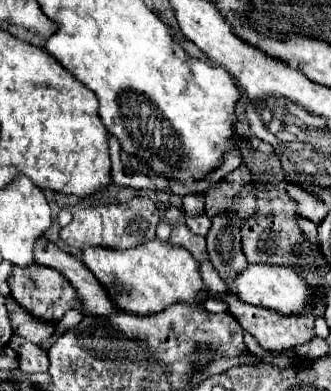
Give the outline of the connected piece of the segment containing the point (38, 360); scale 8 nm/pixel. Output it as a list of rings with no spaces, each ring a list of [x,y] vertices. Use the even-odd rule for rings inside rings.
[[[23,340],[17,348],[19,354],[25,354],[25,362],[19,362],[19,368],[23,372],[45,372],[49,366],[47,352],[41,346],[35,346],[27,340]]]

